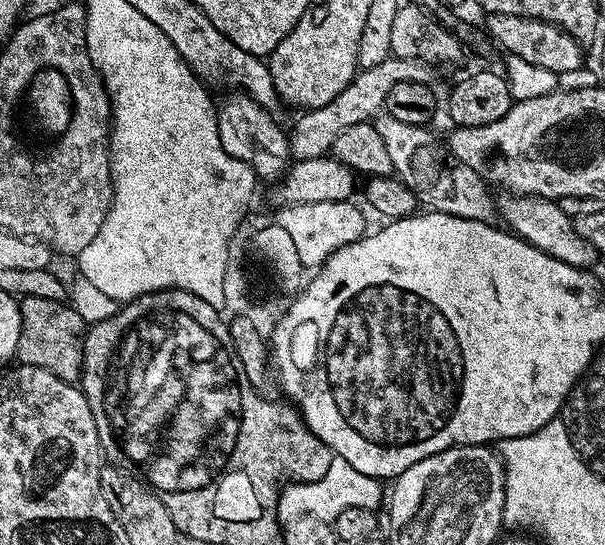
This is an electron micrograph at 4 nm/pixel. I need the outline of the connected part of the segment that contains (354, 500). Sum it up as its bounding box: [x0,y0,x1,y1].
[276,456,386,524]

